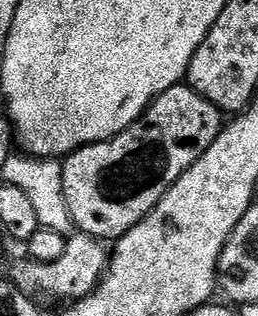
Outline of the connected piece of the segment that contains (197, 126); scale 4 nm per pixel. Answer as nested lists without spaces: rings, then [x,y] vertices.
[[[182,84],[163,92],[163,96],[156,98],[141,113],[139,120],[135,120],[114,138],[90,146],[80,146],[61,162],[63,196],[67,200],[74,227],[80,233],[98,240],[122,238],[156,208],[159,200],[163,200],[165,193],[177,183],[179,176],[183,176],[183,172],[187,172],[187,168],[191,168],[191,164],[195,164],[195,160],[199,160],[199,156],[211,148],[222,129],[223,115],[215,108],[215,104],[208,102],[187,84]]]

